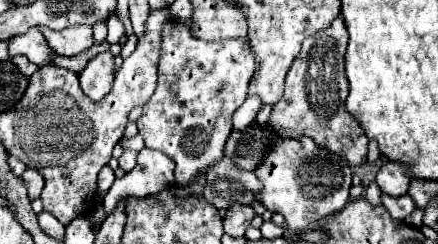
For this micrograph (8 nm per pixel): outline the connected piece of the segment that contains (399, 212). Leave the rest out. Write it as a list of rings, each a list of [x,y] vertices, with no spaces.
[[[382,195],[382,205],[384,205],[384,207],[388,209],[388,213],[390,213],[394,219],[398,219],[398,221],[406,219],[406,217],[416,209],[414,201],[410,201],[408,195],[404,195],[404,197]]]

